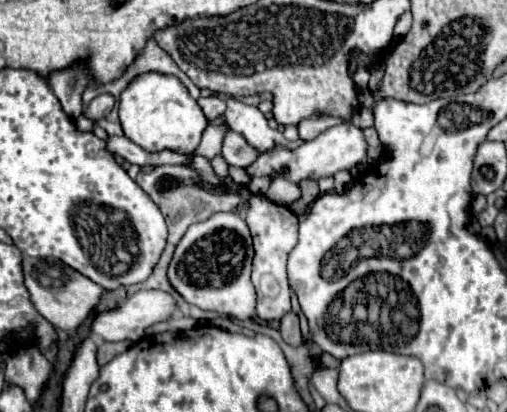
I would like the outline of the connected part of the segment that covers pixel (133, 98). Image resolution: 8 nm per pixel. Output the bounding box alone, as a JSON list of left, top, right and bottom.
[119,72,207,154]

